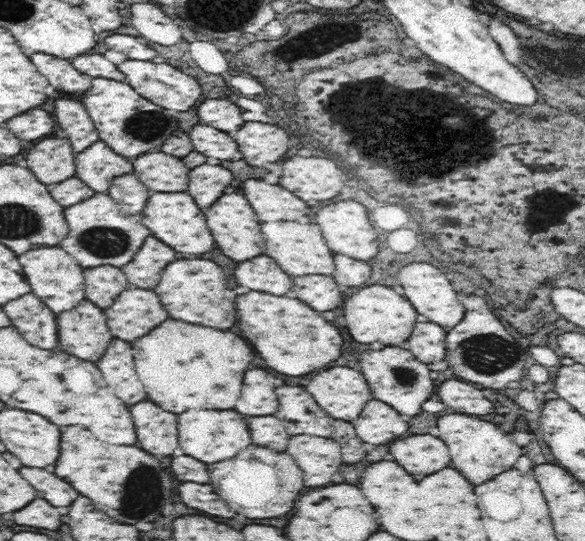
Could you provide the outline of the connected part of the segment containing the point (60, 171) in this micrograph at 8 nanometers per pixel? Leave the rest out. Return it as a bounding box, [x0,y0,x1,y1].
[26,135,76,187]

